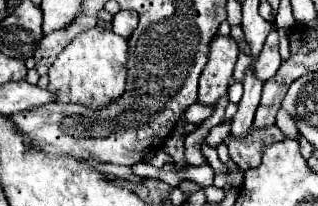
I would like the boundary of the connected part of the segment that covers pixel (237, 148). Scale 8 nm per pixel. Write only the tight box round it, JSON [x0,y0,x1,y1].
[225,126,285,170]

